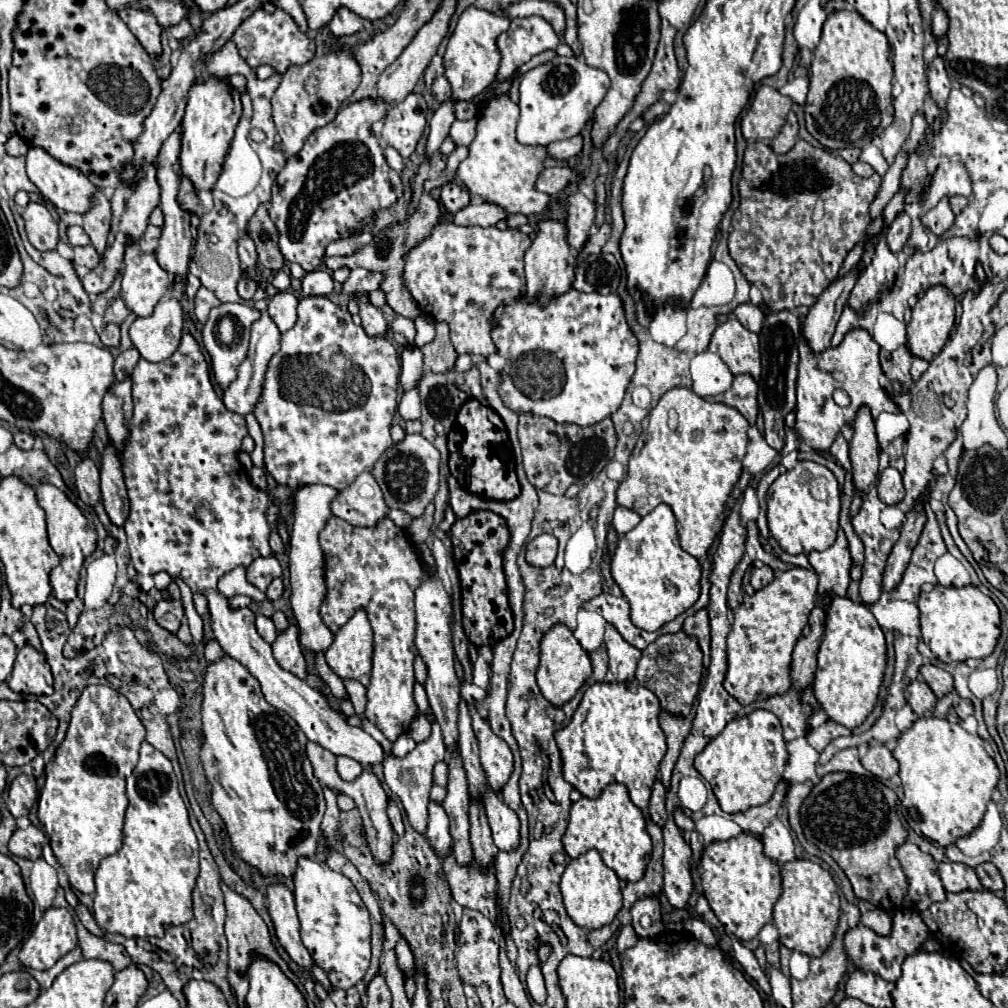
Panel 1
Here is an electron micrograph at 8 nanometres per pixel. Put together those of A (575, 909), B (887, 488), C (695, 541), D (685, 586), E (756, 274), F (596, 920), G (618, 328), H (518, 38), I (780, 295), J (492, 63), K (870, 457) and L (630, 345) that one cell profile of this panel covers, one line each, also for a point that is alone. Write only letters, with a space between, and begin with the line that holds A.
A F
B
C
D
E I
G L
H
J
K

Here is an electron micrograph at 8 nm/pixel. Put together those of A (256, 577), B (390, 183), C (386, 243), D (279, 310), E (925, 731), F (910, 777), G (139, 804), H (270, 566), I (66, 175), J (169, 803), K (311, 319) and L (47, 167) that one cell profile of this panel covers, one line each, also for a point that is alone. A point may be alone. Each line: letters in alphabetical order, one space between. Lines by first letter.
A H
B
C
D
E F
G J
I L
K

